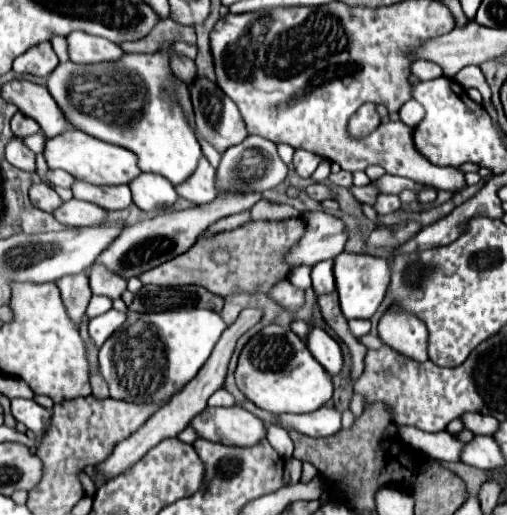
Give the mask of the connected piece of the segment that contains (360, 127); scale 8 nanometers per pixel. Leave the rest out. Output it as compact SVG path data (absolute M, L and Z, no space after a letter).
M367 102L349 120L349 132L353 136L365 136L367 132L371 132L373 128L377 128L379 124L381 124L381 118L377 114L377 104Z

